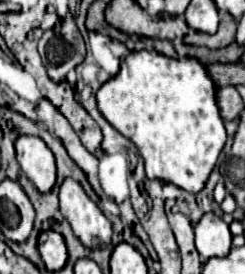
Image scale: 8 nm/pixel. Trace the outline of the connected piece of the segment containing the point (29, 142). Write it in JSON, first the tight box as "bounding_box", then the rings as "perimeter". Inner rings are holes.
{"bounding_box":[16,135,56,193],"perimeter":[[[20,135],[16,139],[16,159],[26,177],[46,193],[56,183],[56,161],[48,145],[34,135]]]}

